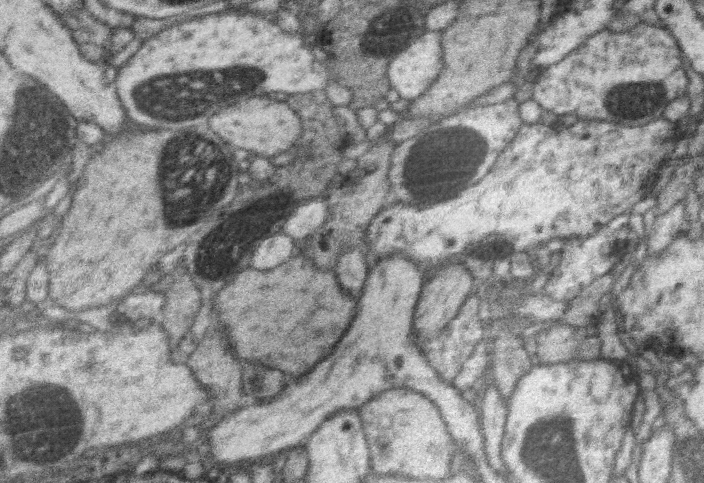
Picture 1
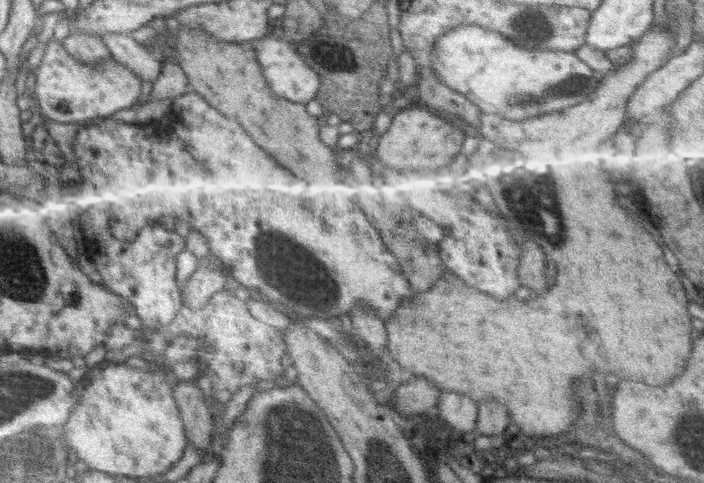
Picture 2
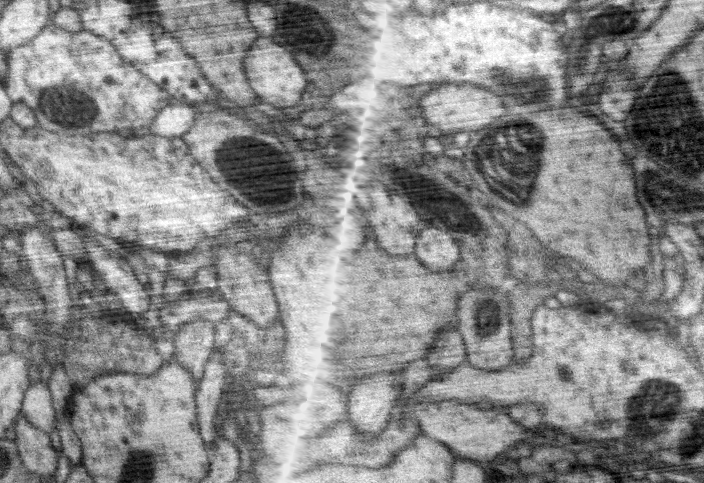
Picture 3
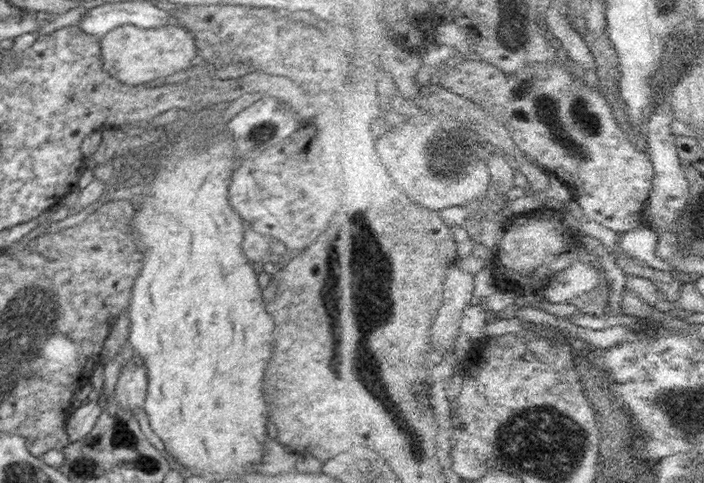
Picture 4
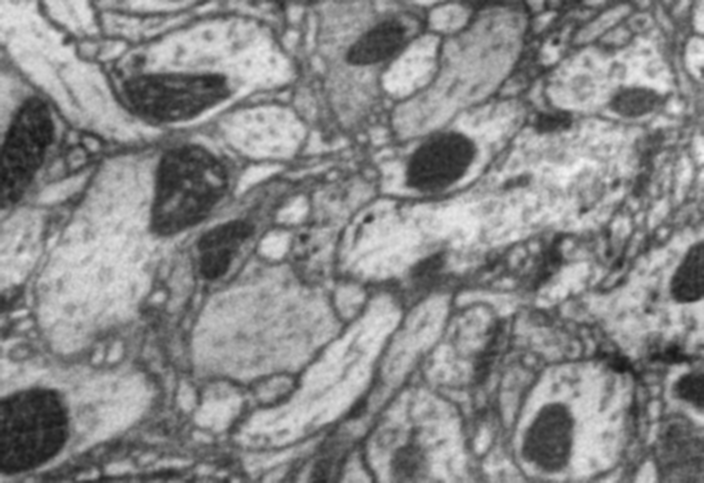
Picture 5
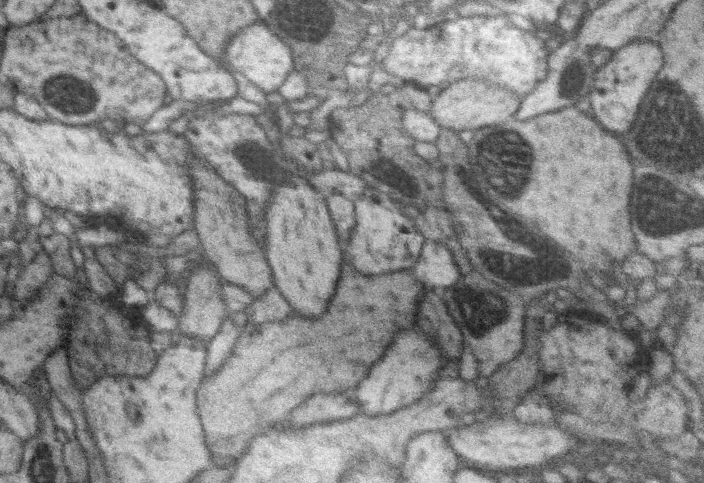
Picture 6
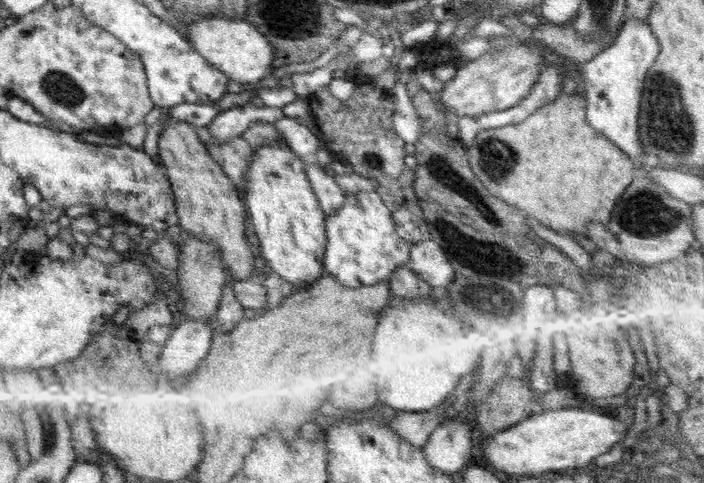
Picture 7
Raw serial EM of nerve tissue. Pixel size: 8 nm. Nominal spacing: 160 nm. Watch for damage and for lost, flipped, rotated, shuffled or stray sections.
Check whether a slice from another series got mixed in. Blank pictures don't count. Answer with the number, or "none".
4

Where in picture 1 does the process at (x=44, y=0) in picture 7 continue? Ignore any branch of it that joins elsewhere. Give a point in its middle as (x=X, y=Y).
(x=674, y=6)

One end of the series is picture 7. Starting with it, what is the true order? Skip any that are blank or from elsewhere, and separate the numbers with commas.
7, 6, 3, 1, 5, 2

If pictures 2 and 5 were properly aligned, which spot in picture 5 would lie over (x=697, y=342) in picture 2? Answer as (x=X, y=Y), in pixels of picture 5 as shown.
(x=14, y=343)

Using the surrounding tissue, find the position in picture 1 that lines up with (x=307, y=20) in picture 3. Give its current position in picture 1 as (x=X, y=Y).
(x=394, y=11)

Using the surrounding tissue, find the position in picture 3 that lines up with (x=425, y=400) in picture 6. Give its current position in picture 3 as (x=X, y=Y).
(x=427, y=391)

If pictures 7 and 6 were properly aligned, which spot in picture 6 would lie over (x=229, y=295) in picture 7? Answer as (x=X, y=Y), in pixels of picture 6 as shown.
(x=236, y=294)

